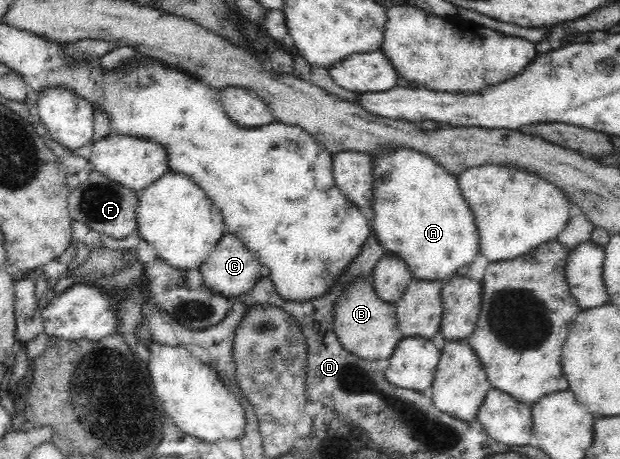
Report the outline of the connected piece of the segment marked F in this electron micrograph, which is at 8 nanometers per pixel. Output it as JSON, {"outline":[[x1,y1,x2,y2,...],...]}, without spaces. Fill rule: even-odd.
{"outline":[[91,171,87,181,79,188,71,190,68,196,68,209,72,220,86,224,90,230,101,236,113,239,124,239,137,231,136,210,138,207,137,194,97,171]]}

